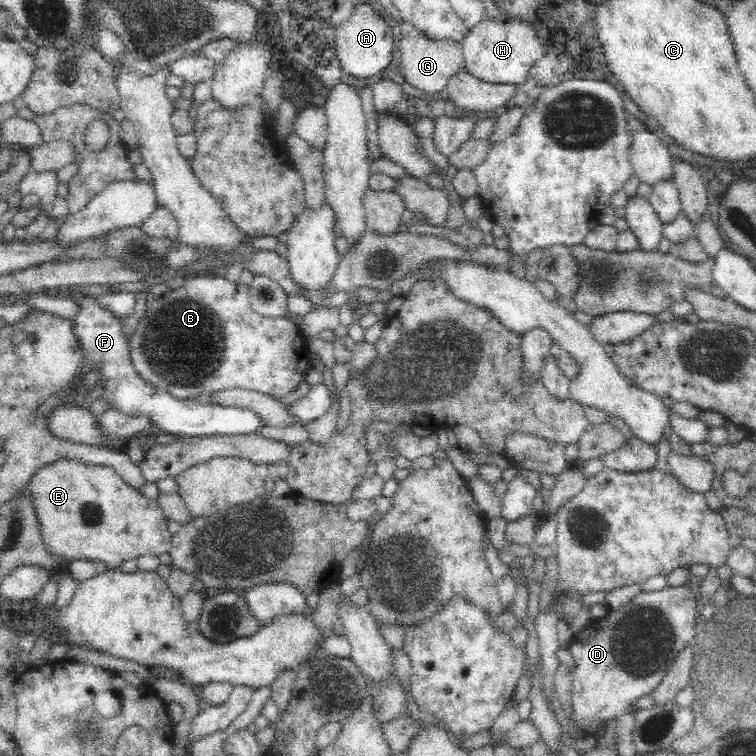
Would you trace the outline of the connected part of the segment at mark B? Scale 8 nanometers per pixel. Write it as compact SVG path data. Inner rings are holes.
M208 275L185 278L185 283L180 288L172 289L161 297L157 297L152 303L147 303L145 313L134 327L129 341L132 360L135 362L136 370L139 371L140 376L159 389L171 392L172 396L178 399L194 399L194 396L202 396L202 394L215 395L223 390L235 388L253 390L280 399L288 392L295 390L302 379L310 378L307 373L307 366L312 344L306 342L300 327L296 326L296 323L290 319L268 318L256 313L249 302L249 287L241 282L230 282L226 277Z

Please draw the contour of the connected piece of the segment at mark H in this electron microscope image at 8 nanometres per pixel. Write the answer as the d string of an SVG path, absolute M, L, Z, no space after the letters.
M485 19L479 26L468 30L461 40L463 68L473 78L490 84L522 84L528 78L528 70L542 56L542 43L534 29L522 22L499 22Z

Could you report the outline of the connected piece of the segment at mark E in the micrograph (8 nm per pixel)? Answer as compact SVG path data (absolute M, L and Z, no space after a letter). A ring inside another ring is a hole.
M58 458L42 466L26 486L25 498L32 504L40 539L46 553L57 560L71 563L73 560L88 560L102 564L107 571L121 570L122 564L139 556L159 557L169 554L173 534L168 531L166 515L158 502L129 488L110 466L93 466L80 459Z

